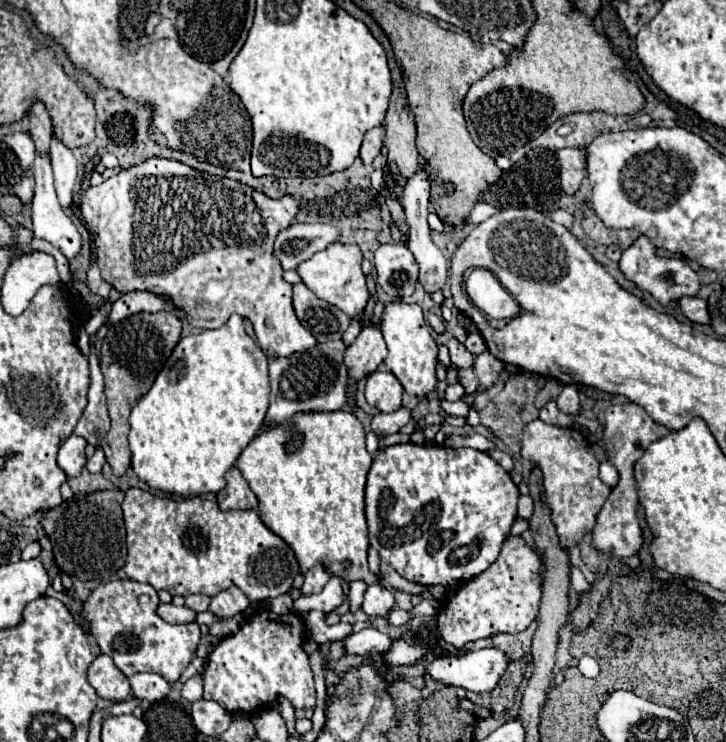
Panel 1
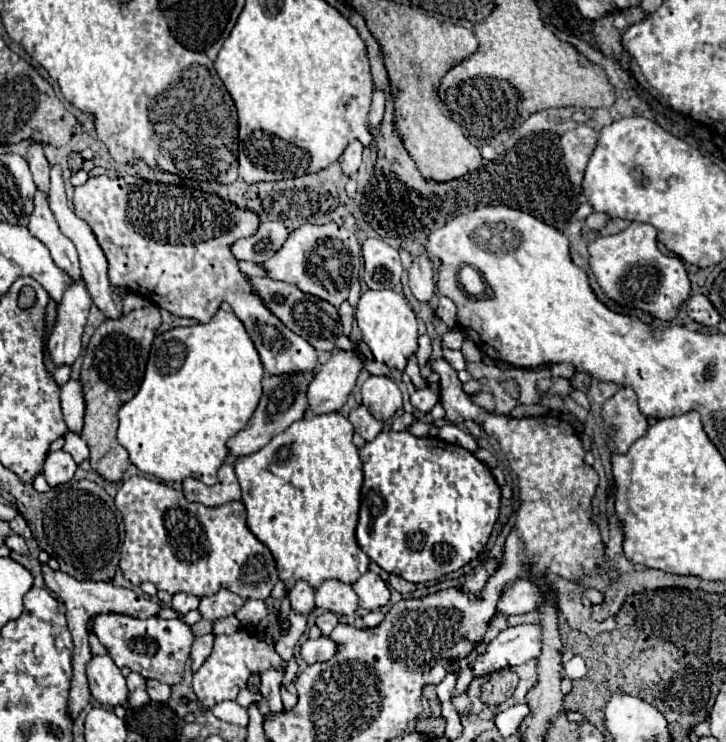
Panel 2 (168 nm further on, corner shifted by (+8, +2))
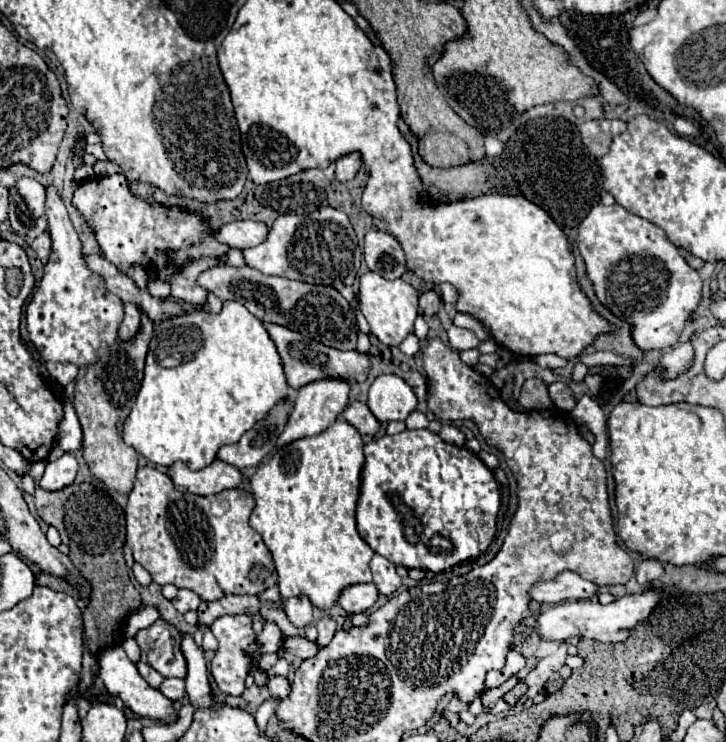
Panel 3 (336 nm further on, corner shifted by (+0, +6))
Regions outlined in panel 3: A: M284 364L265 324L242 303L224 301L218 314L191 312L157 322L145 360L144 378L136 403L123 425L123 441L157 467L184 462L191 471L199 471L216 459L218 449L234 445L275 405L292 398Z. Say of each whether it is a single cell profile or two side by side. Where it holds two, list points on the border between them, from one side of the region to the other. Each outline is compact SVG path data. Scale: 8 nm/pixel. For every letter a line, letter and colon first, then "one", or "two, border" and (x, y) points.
A: one

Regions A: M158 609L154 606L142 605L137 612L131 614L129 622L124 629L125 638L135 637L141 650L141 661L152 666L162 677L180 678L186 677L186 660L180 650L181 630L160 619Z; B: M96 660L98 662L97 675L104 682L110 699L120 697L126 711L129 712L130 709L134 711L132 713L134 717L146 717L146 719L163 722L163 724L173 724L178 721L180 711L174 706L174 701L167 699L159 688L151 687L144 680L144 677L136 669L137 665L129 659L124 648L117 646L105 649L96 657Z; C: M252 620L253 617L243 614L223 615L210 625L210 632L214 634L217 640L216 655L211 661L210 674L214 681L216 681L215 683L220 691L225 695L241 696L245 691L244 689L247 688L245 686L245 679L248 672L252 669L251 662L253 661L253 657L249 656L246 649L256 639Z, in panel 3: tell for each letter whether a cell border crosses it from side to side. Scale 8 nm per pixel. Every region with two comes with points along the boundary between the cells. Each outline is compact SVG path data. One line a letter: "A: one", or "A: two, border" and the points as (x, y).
A: two, border (159, 618), (145, 628), (142, 628), (135, 636)
B: one
C: one

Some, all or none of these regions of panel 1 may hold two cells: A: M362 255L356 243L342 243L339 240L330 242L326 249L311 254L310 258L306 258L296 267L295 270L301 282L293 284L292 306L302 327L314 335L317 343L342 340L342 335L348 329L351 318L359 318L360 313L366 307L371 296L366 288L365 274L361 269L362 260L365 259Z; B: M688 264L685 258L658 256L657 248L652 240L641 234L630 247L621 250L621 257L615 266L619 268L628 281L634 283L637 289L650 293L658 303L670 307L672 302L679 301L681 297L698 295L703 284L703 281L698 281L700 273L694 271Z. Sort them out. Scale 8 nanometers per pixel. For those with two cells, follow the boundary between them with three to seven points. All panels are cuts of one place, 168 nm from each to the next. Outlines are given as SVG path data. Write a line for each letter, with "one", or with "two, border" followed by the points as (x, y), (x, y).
A: two, border (301, 281), (319, 298), (334, 304), (347, 316), (351, 317)
B: one

